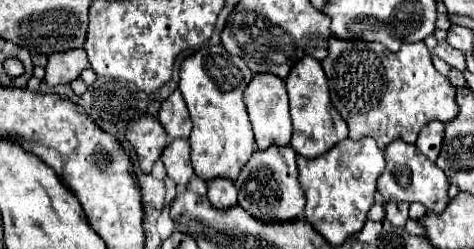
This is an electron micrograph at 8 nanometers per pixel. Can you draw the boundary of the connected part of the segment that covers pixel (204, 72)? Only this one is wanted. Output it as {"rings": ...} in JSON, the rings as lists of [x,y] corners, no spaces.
{"rings":[[[209,45],[199,49],[195,55],[187,57],[181,65],[181,81],[179,81],[179,91],[187,103],[189,115],[193,119],[193,131],[191,131],[191,165],[193,171],[199,179],[203,179],[205,183],[213,181],[213,179],[229,179],[235,181],[243,169],[243,165],[247,163],[247,159],[253,155],[255,151],[254,133],[243,103],[243,91],[249,85],[253,73],[247,71],[247,65],[243,63],[243,59],[229,55],[225,51],[223,45]]]}

